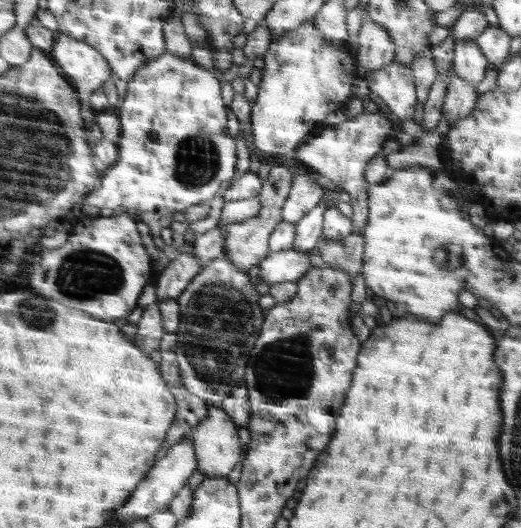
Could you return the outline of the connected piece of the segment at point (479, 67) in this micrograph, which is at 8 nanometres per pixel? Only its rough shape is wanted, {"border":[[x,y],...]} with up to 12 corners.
{"border":[[476,40],[455,43],[455,78],[479,86],[488,60]]}

